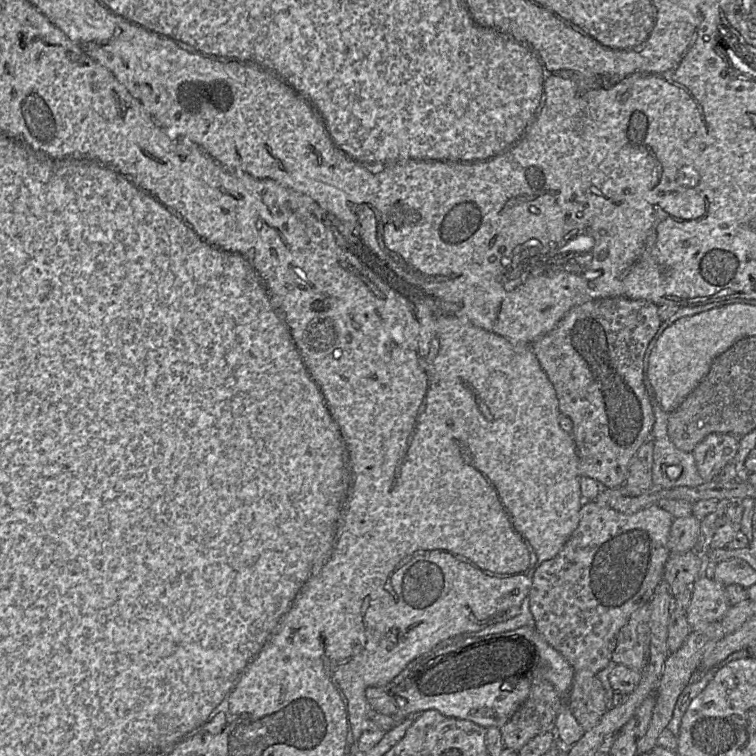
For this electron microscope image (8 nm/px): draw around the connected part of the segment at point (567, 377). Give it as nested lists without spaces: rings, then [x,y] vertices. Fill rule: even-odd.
[[[626,297],[601,298],[587,301],[570,309],[558,322],[554,329],[540,337],[531,346],[542,370],[553,385],[561,414],[571,418],[573,422],[572,438],[576,446],[578,470],[581,476],[593,478],[607,488],[621,487],[628,477],[629,464],[641,445],[650,438],[655,423],[655,416],[645,387],[645,353],[649,343],[655,337],[662,321],[658,315],[658,305],[646,301]]]

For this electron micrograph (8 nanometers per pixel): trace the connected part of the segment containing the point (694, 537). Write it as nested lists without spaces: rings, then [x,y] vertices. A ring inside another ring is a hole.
[[[694,515],[674,518],[668,542],[670,553],[695,550],[699,541],[700,523]]]

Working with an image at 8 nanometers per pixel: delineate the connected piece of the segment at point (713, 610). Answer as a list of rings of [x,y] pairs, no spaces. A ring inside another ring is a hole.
[[[699,576],[691,586],[692,597],[686,617],[692,630],[706,628],[721,619],[730,608],[724,585],[714,578]]]

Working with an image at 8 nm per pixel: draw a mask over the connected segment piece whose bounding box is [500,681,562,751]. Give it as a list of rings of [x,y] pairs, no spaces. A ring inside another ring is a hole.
[[[535,681],[528,697],[500,728],[505,747],[520,750],[537,735],[555,731],[562,699],[549,681]]]

